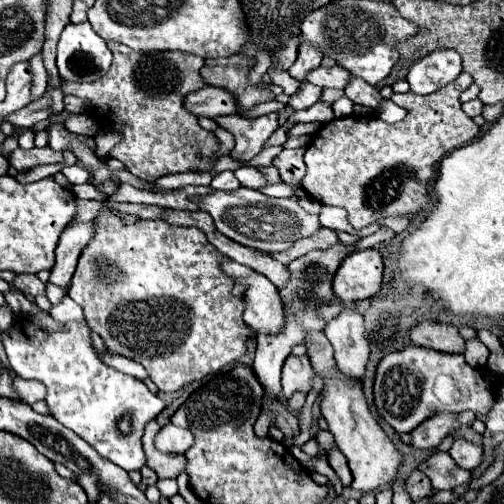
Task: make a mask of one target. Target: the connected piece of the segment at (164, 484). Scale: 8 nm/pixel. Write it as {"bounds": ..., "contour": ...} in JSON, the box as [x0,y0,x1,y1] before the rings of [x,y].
{"bounds":[156,479,178,498],"contour":[[[176,479],[158,480],[156,483],[160,493],[167,498],[178,494],[178,484]]]}

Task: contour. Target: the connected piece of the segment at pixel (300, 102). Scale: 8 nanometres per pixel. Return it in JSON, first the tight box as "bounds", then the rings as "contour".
{"bounds":[288,82,322,110],"contour":[[[304,82],[304,88],[300,92],[296,92],[294,96],[290,96],[288,106],[292,106],[292,110],[304,110],[308,106],[312,106],[316,100],[320,100],[322,90],[312,86],[310,82]]]}

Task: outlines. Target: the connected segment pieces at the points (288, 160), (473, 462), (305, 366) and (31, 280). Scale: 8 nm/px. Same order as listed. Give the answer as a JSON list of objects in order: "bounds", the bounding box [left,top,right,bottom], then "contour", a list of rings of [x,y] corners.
[{"bounds":[272,148,306,198],"contour":[[[296,148],[296,150],[282,150],[274,160],[272,160],[272,166],[278,168],[280,172],[280,180],[284,184],[290,184],[290,188],[296,188],[296,196],[302,198],[306,196],[304,188],[302,188],[302,178],[304,178],[304,172],[306,172],[306,166],[304,166],[304,156],[306,148]]]},{"bounds":[450,438,482,470],"contour":[[[456,438],[452,448],[450,448],[450,456],[454,458],[454,462],[460,468],[474,470],[482,462],[482,446],[474,444],[474,442],[466,440],[466,438]]]},{"bounds":[280,354,314,402],"contour":[[[308,354],[288,356],[284,362],[284,368],[282,368],[280,402],[290,400],[292,394],[296,394],[296,392],[310,394],[312,392],[312,378],[314,378],[314,368],[310,364]]]},{"bounds":[14,274,46,296],"contour":[[[20,274],[20,276],[16,276],[14,286],[18,286],[24,294],[30,294],[30,296],[46,294],[46,284],[34,274]]]}]

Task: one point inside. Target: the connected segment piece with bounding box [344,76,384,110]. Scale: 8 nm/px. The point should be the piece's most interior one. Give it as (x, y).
(358, 91)

